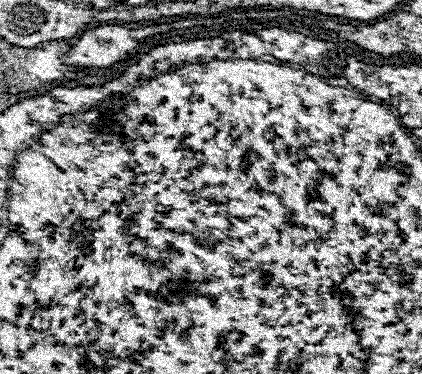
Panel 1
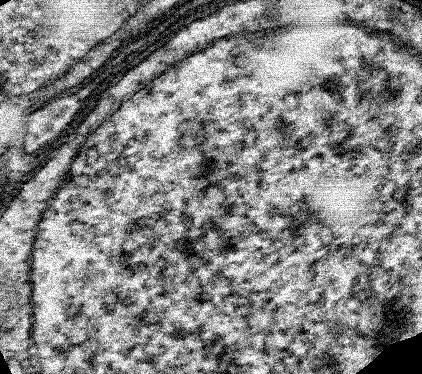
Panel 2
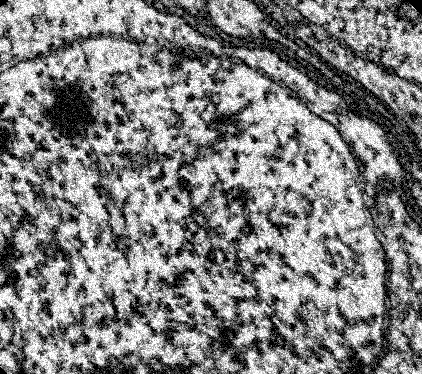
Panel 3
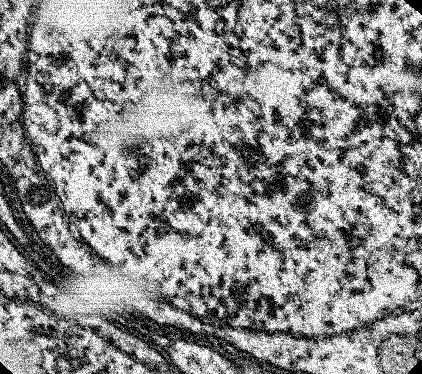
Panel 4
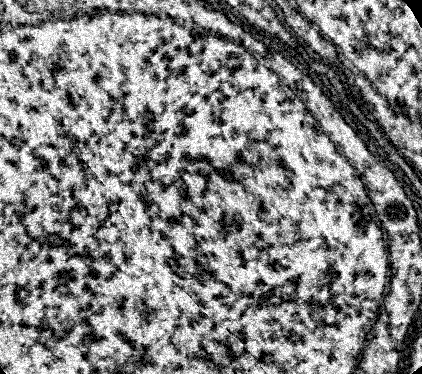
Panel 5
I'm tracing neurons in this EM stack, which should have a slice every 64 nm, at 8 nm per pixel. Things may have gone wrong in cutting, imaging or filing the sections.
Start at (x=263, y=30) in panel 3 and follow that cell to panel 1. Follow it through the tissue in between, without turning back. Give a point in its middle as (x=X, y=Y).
(x=101, y=47)

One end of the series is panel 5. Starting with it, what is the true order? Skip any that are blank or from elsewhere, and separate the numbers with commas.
5, 2, 4, 1, 3

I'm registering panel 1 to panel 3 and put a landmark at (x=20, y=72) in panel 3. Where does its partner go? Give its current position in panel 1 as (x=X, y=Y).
(x=10, y=249)

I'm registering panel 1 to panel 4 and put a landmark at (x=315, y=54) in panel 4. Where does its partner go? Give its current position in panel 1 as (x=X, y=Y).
(x=228, y=357)

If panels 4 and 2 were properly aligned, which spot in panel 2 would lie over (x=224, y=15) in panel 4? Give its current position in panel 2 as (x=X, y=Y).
(x=368, y=250)

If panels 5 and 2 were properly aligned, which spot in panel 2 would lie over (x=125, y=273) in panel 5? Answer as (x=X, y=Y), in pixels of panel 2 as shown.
(x=278, y=295)

